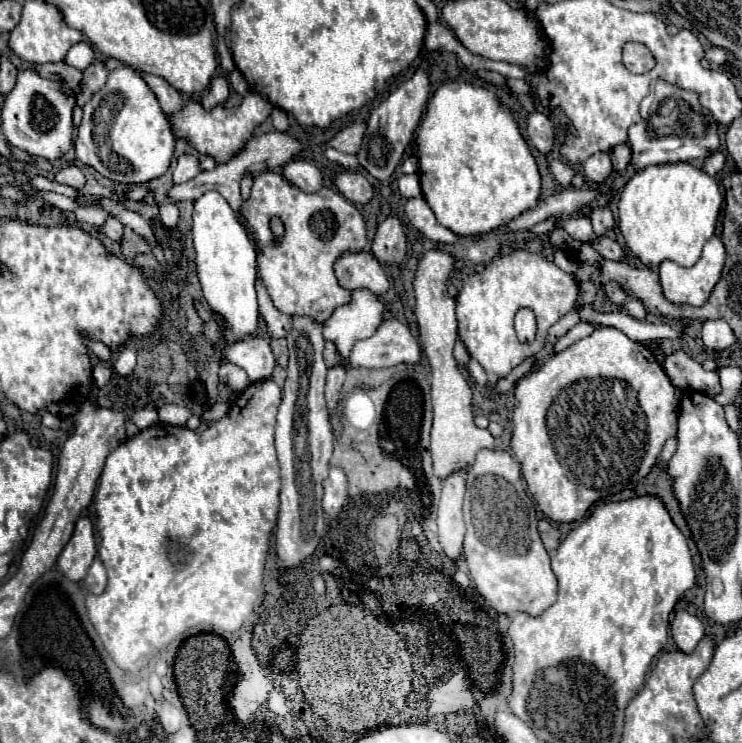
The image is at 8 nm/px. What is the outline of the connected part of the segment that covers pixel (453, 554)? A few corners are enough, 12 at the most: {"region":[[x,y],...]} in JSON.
{"region":[[466,470],[442,482],[438,540],[450,560],[462,556]]}

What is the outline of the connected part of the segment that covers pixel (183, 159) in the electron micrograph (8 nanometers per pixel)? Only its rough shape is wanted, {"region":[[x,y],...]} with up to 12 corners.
{"region":[[182,154],[174,168],[174,182],[182,184],[200,174],[200,160]]}

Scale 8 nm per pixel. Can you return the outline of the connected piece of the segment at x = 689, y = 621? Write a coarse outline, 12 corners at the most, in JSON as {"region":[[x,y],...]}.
{"region":[[686,610],[670,624],[672,640],[690,654],[704,636],[704,624]]}

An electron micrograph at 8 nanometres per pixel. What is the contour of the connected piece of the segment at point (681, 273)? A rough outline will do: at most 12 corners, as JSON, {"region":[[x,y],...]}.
{"region":[[712,236],[700,260],[664,260],[660,282],[674,304],[702,306],[716,286],[726,248]]}

